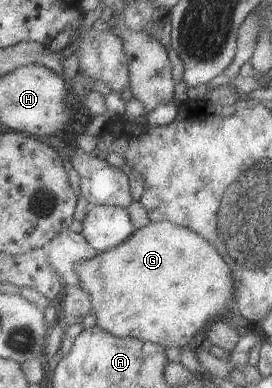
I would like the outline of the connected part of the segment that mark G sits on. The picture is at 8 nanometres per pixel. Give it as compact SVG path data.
M150 221L132 232L132 236L116 248L97 253L90 260L77 262L74 272L80 280L79 288L90 298L97 328L117 338L132 338L160 347L182 349L196 333L213 323L212 317L217 312L228 311L228 297L234 300L234 278L220 254L202 240L200 234L167 221Z

